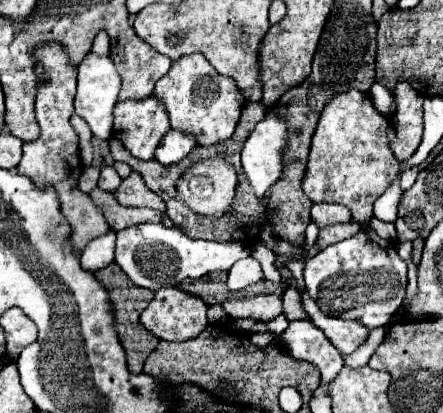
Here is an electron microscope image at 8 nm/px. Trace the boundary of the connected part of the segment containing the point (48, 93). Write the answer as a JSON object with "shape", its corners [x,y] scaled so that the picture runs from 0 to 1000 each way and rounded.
{"shape":[[[131,102],[86,107],[72,126],[77,155],[95,169],[90,194],[81,203],[81,291],[90,305],[90,329],[72,344],[54,344],[54,373],[45,397],[36,402],[41,421],[63,426],[81,455],[122,455],[135,489],[135,513],[153,533],[158,562],[158,596],[163,610],[176,620],[185,615],[190,596],[235,571],[248,547],[230,518],[230,508],[208,489],[203,470],[176,455],[176,431],[185,421],[185,387],[176,363],[176,329],[158,305],[158,281],[167,276],[167,228],[172,228],[172,160],[158,150],[153,126]]]}

